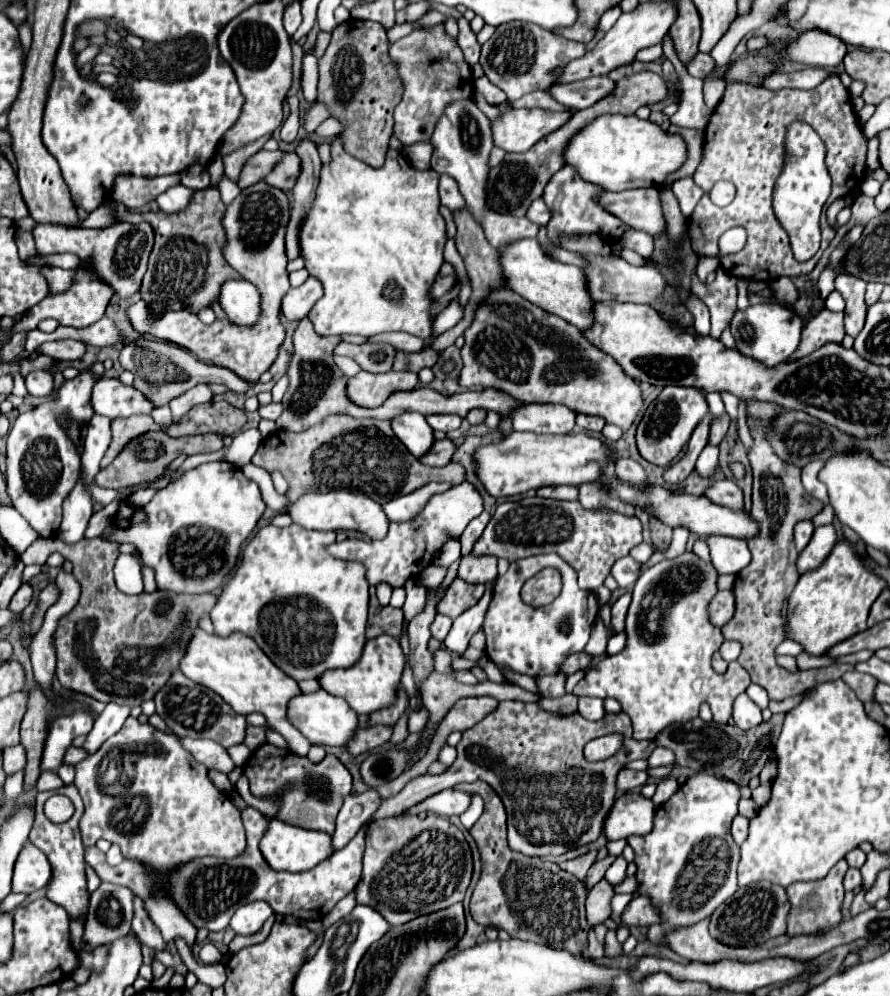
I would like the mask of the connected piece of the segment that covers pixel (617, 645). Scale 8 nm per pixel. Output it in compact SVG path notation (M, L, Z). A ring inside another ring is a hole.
M624 632L612 634L610 640L608 640L608 646L606 646L606 654L616 654L616 652L620 652L624 646L626 646L626 634L624 634Z

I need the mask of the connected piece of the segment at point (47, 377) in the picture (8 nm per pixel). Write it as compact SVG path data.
M36 370L36 372L30 372L26 376L26 388L32 396L40 396L40 398L46 398L52 394L54 390L54 378L50 372L42 372L42 370Z

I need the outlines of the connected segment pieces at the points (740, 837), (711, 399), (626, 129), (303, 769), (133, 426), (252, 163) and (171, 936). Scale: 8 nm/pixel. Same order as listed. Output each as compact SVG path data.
M736 816L734 818L730 832L732 832L732 838L734 838L736 844L742 844L748 838L748 824L750 824L750 820L746 816Z
M702 390L702 394L704 394L704 398L708 400L708 406L710 406L710 412L714 414L714 418L722 416L722 414L724 414L724 404L722 404L722 398L720 398L720 394L716 394L716 392L708 394L706 390Z
M602 114L590 126L580 128L564 148L564 164L570 164L580 178L610 192L630 188L652 188L678 170L686 160L686 144L680 136L660 130L650 120L622 114Z
M272 744L260 746L250 756L250 760L244 766L244 774L250 782L250 792L258 798L276 794L286 784L294 784L288 792L284 792L282 806L280 806L280 812L276 818L280 818L282 822L288 822L292 826L300 826L306 830L320 830L326 834L334 832L336 814L342 808L344 796L348 796L352 790L352 776L334 754L326 754L324 762L312 764L308 758L300 758L298 754L276 748Z
M144 414L114 420L112 422L112 444L106 456L102 458L102 468L106 468L120 454L120 450L124 450L130 438L138 438L140 434L146 434L150 430L160 430L160 426L156 426L156 422Z
M260 150L256 156L248 158L248 162L244 164L244 168L240 172L240 178L238 178L238 186L240 188L248 188L248 186L260 182L274 168L274 164L280 158L282 158L282 152L280 150L276 150L276 152Z
M144 898L144 908L166 942L182 938L192 944L196 940L196 928L184 918L184 914L180 914L180 910L176 910L176 902L170 898Z

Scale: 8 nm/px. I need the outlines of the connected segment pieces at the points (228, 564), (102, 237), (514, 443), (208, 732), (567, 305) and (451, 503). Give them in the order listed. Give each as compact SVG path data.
M210 462L184 472L178 480L158 490L154 498L144 506L146 522L130 526L128 530L114 532L108 540L118 544L122 542L134 544L140 550L144 564L154 568L160 590L186 592L186 594L214 592L224 584L230 572L234 572L238 564L238 550L242 542L256 528L256 522L262 518L264 510L266 504L260 496L258 486L252 480L248 480L238 466L228 462Z
M116 222L102 230L92 230L92 228L68 230L62 226L36 224L32 234L38 252L74 252L76 256L80 256L82 262L90 262L92 270L96 270L96 274L104 278L104 282L108 282L122 298L132 296L140 288L148 266L148 256L154 244L154 232L148 222L140 222L140 224Z
M510 432L498 442L476 448L472 458L476 464L474 474L486 492L494 498L508 498L542 486L580 486L594 482L604 472L604 464L610 460L610 450L598 438L584 432L572 432L566 436Z
M180 670L170 676L170 680L156 692L156 714L166 722L166 726L178 734L188 738L208 738L218 742L224 748L240 744L246 734L246 716L236 714L216 692L192 682Z
M524 238L524 242L512 242L508 250L498 250L498 262L506 286L520 294L524 300L540 306L542 310L564 318L576 328L588 328L592 324L592 298L586 290L584 272L578 266L560 264L548 258L536 238Z
M462 482L452 486L448 492L434 494L424 510L412 516L406 522L390 522L388 534L382 540L362 540L362 538L346 538L344 542L336 542L330 548L330 554L342 560L358 560L368 570L368 582L372 586L386 582L392 588L400 588L410 578L418 578L422 570L432 564L434 556L440 552L442 544L452 538L458 538L468 522L482 512L482 498L478 490L470 482Z

